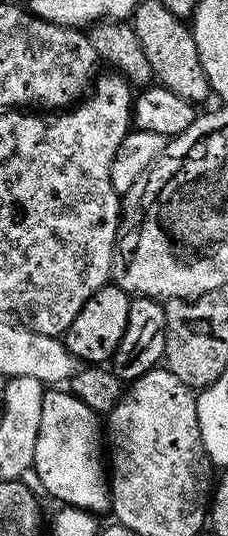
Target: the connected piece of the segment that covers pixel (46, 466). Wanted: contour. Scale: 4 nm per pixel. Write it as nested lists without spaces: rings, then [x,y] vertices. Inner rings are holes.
[[[61,388],[50,389],[43,400],[43,416],[39,424],[39,440],[35,440],[33,470],[42,481],[46,495],[58,498],[65,506],[73,506],[76,510],[87,510],[94,516],[101,516],[104,510],[106,513],[110,509],[111,486],[107,481],[107,466],[103,461],[103,426],[97,422],[100,422],[98,415],[74,394]]]

